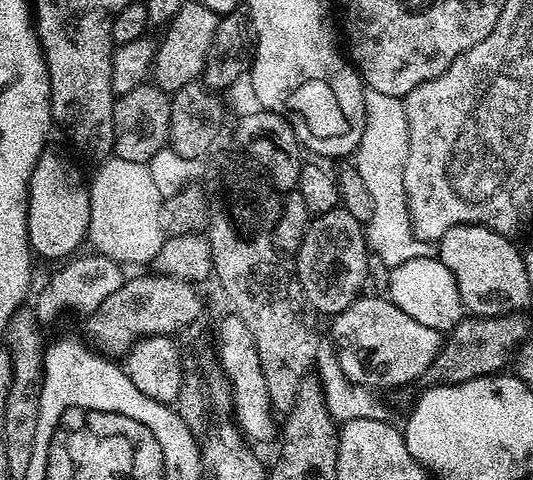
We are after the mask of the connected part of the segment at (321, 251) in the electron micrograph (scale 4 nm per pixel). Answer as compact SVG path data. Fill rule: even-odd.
M344 207L315 215L296 253L298 281L315 313L333 318L348 310L363 295L369 277L369 258L364 224Z

